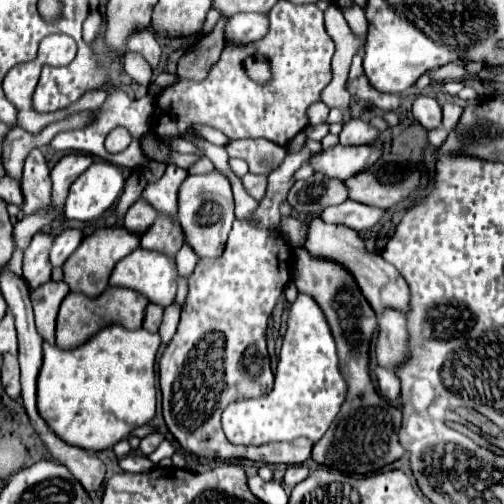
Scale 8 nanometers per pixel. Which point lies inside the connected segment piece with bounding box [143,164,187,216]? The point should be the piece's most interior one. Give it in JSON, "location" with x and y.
{"location":[162,195]}

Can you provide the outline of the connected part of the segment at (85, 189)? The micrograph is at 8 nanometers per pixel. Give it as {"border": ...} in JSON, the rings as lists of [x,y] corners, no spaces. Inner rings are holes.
{"border":[[[95,162],[73,184],[65,202],[69,220],[87,222],[99,218],[123,192],[121,168],[109,162]]]}

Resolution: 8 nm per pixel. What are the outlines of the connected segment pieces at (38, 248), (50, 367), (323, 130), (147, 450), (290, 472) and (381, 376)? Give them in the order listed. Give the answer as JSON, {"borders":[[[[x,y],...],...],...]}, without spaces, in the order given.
{"borders":[[[[39,232],[33,236],[29,248],[25,250],[23,256],[23,274],[29,280],[31,288],[37,288],[41,284],[45,284],[47,280],[51,280],[51,260],[49,260],[49,250],[53,244],[53,234],[49,232]]],[[[119,324],[105,326],[85,344],[61,350],[55,344],[43,344],[43,366],[37,378],[37,408],[43,420],[49,424],[61,440],[85,450],[105,450],[127,438],[131,430],[145,426],[155,416],[157,388],[155,388],[155,358],[161,346],[159,334],[151,334],[145,328],[127,330]]],[[[317,124],[317,126],[307,126],[305,128],[305,134],[309,140],[323,140],[323,136],[329,132],[329,126],[327,124]]],[[[153,432],[153,434],[149,434],[149,436],[145,436],[145,438],[141,440],[139,450],[141,450],[145,456],[149,456],[151,452],[155,452],[155,450],[157,450],[157,446],[159,446],[163,440],[165,440],[165,438],[163,438],[163,434]]],[[[289,466],[285,472],[285,484],[289,488],[293,488],[295,484],[299,484],[301,480],[305,480],[309,476],[309,468],[307,466]]],[[[377,368],[377,382],[379,382],[379,392],[397,408],[401,408],[401,382],[397,378],[395,372],[389,372],[389,370],[383,370],[383,368]]]]}

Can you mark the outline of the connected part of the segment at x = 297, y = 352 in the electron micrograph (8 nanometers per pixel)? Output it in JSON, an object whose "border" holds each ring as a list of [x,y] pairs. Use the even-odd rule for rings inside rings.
{"border":[[[299,294],[289,308],[273,390],[259,398],[229,404],[223,412],[223,430],[233,444],[257,446],[265,442],[291,442],[301,436],[317,442],[339,414],[343,400],[343,390],[333,390],[333,334],[327,318],[311,296]]]}

